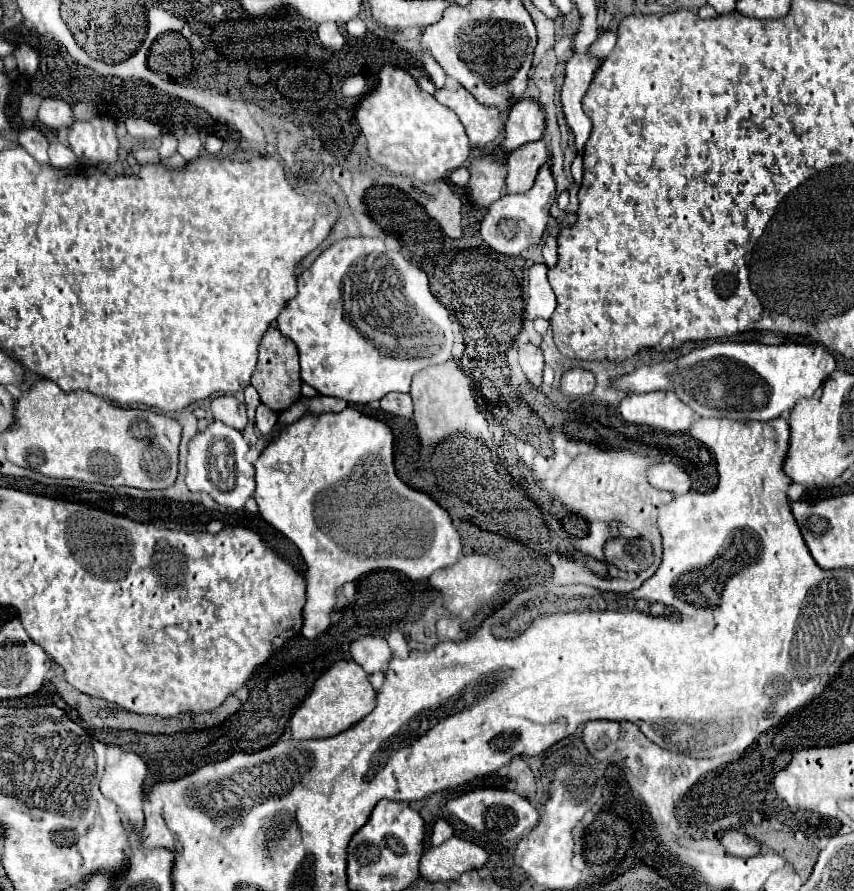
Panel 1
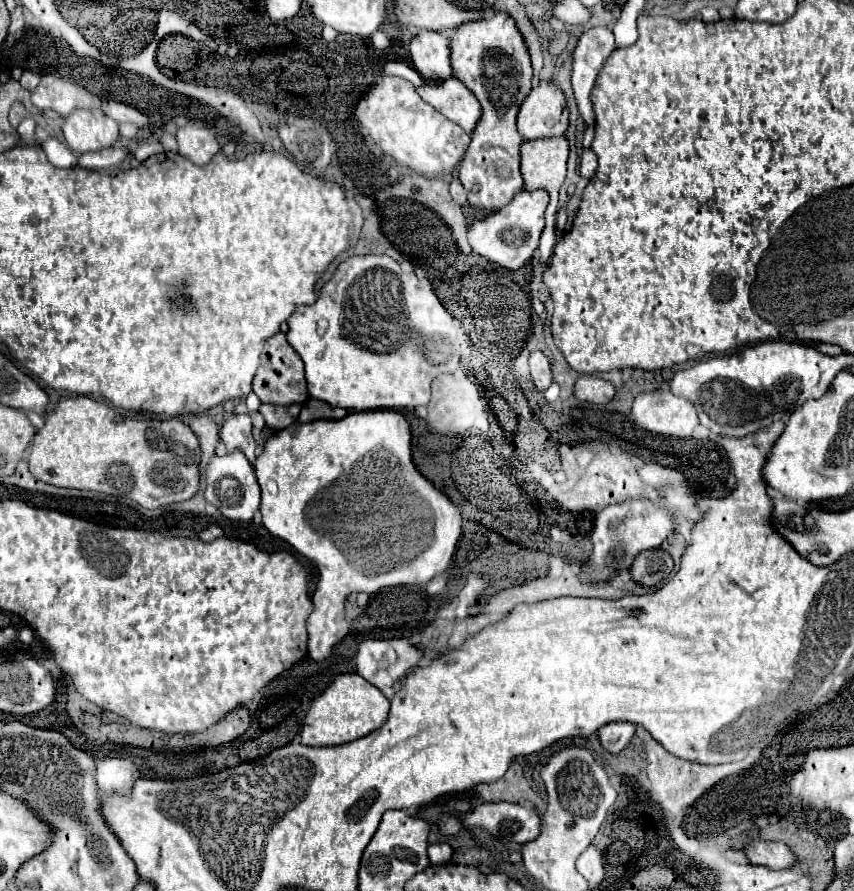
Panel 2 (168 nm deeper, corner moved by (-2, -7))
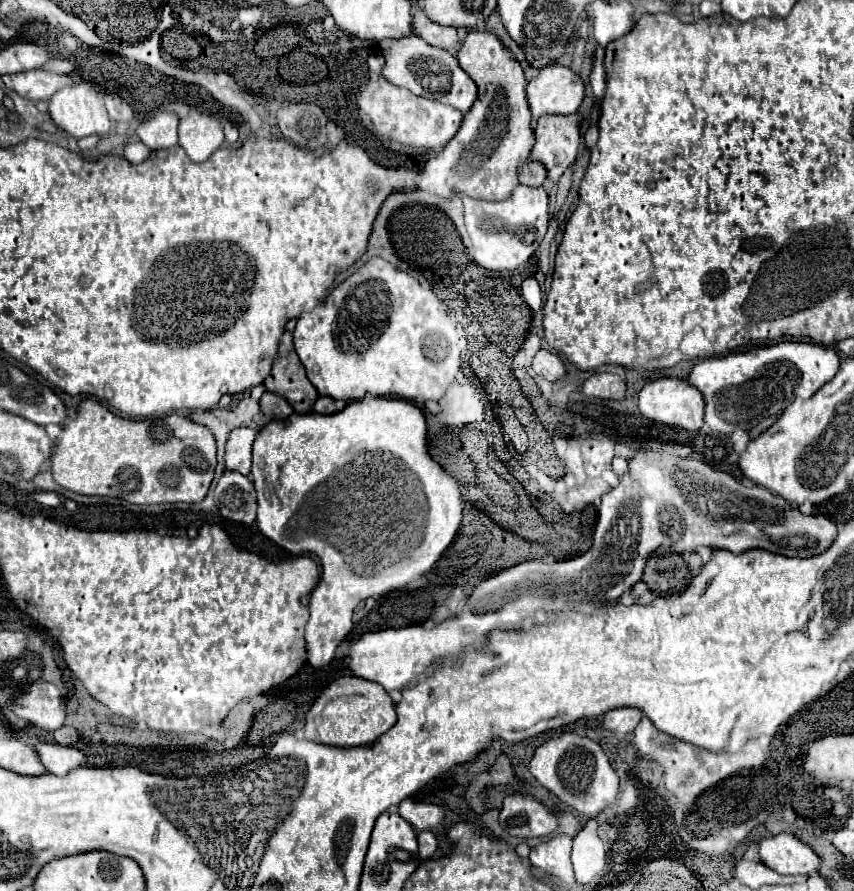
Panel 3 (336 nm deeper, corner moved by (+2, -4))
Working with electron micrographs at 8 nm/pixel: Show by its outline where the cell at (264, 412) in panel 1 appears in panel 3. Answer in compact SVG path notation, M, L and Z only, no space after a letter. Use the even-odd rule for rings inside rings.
M265 392L261 396L259 406L261 406L261 412L271 420L283 420L283 418L293 414L293 408L291 408L289 402L285 402L283 398L279 398L275 394L269 394L269 392Z

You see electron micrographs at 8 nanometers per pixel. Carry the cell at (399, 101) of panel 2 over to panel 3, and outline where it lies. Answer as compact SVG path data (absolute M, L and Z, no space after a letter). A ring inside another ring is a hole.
M379 76L377 80L369 78L355 98L357 110L363 126L377 130L383 138L395 140L399 144L419 148L419 150L439 150L443 148L459 130L463 114L451 106L445 106L433 98L417 98L411 92L393 86L389 80Z

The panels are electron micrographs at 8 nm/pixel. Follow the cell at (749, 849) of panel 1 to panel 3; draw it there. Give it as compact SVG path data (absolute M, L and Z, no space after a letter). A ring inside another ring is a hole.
M789 832L763 838L759 842L759 856L765 866L779 874L815 874L819 856Z

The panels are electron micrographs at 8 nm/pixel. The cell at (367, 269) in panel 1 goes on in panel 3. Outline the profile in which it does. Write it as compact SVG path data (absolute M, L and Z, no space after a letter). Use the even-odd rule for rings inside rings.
M369 258L359 270L335 286L315 310L303 314L293 330L293 344L317 392L345 402L363 400L365 396L397 396L411 402L439 400L461 368L457 320L451 310L431 288L425 288L411 274L383 258Z

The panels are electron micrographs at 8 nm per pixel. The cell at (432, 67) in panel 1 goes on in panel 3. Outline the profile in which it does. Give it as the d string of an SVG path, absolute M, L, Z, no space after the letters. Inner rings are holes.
M413 2L411 12L413 12L413 34L415 36L425 40L429 46L435 46L435 48L441 48L441 50L449 50L449 52L455 50L455 46L459 44L455 28L439 26L439 24L431 22L421 12L421 6L417 2Z

